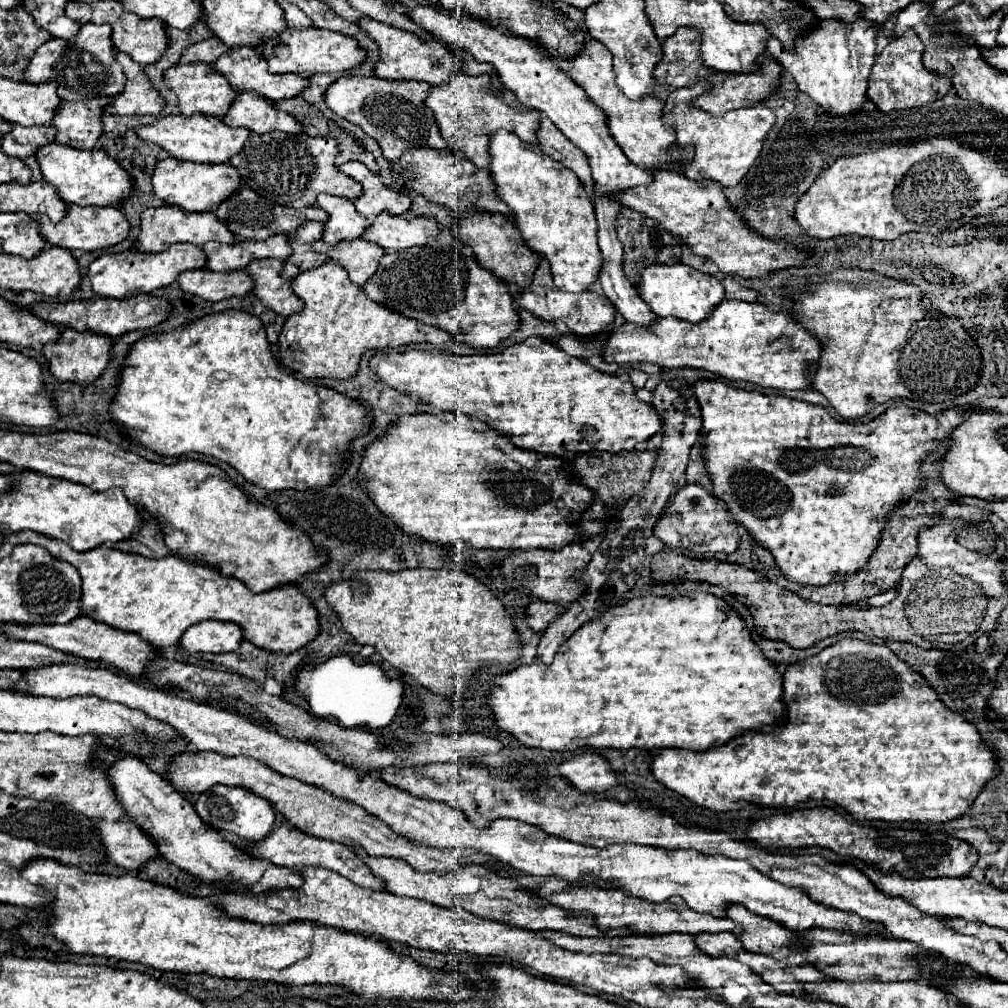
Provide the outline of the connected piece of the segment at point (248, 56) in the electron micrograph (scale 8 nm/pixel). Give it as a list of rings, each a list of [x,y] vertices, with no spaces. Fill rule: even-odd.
[[[234,47],[226,55],[222,55],[222,59],[218,59],[214,63],[214,67],[228,79],[228,83],[232,85],[234,91],[256,91],[258,95],[264,95],[270,101],[282,101],[282,99],[296,97],[310,85],[310,81],[302,75],[268,73],[268,63],[266,63],[266,59],[262,59],[262,51],[258,51],[254,47]]]

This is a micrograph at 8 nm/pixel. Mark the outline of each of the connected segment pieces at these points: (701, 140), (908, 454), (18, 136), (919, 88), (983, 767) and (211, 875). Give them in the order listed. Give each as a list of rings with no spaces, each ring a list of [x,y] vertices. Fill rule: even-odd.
[[[700,79],[698,83],[682,89],[674,89],[670,93],[670,99],[666,101],[664,109],[664,123],[676,125],[676,141],[678,145],[694,147],[694,159],[692,163],[680,165],[690,179],[702,181],[712,179],[720,181],[724,187],[734,187],[742,177],[750,171],[756,157],[760,155],[762,143],[766,141],[772,125],[776,123],[776,115],[766,105],[754,105],[748,109],[736,109],[722,117],[714,117],[698,107],[694,107],[696,97],[710,91],[712,83],[706,79]]]
[[[698,381],[692,389],[694,389],[694,395],[696,395],[700,409],[702,409],[702,423],[704,423],[702,435],[706,439],[706,469],[708,469],[712,483],[714,483],[714,495],[726,503],[732,517],[748,529],[748,533],[754,537],[754,541],[766,545],[772,551],[776,565],[780,567],[784,577],[788,581],[802,583],[802,585],[826,585],[826,583],[836,581],[838,577],[854,575],[854,571],[860,571],[860,567],[868,563],[870,555],[876,551],[876,547],[880,543],[880,535],[884,531],[882,523],[886,519],[890,519],[892,513],[902,503],[914,499],[916,491],[922,491],[926,487],[924,475],[920,471],[922,461],[932,451],[936,451],[942,441],[948,441],[954,427],[964,423],[970,415],[970,409],[962,409],[962,407],[948,409],[948,411],[938,413],[938,415],[928,415],[920,409],[912,409],[912,407],[906,407],[902,403],[894,403],[884,415],[872,419],[870,423],[848,423],[848,421],[832,417],[822,405],[810,405],[810,403],[788,399],[782,395],[762,395],[756,391],[736,389],[736,387],[724,385],[720,381]]]
[[[14,125],[14,129],[2,137],[2,151],[8,153],[10,157],[26,159],[32,157],[38,147],[44,147],[52,143],[56,137],[56,127],[22,127]]]
[[[910,29],[906,37],[898,37],[890,41],[886,49],[876,57],[866,95],[868,99],[874,101],[874,105],[882,113],[888,113],[894,109],[912,109],[912,107],[922,107],[926,103],[938,101],[946,93],[950,93],[950,89],[952,89],[952,83],[948,75],[932,73],[922,65],[922,41]]]
[[[842,639],[840,643],[834,643],[820,651],[814,657],[808,657],[808,661],[794,663],[786,667],[784,673],[784,699],[788,705],[788,723],[780,727],[780,733],[760,733],[750,731],[744,733],[730,743],[722,747],[712,747],[708,751],[688,751],[688,749],[662,749],[658,757],[654,757],[652,773],[654,777],[666,785],[668,789],[680,793],[682,797],[688,797],[692,803],[706,807],[710,811],[730,811],[730,809],[742,809],[746,805],[798,805],[808,800],[834,801],[836,805],[844,807],[854,819],[858,821],[920,821],[920,823],[946,823],[952,819],[960,819],[966,815],[966,809],[974,803],[982,787],[998,775],[998,765],[994,759],[992,749],[982,741],[978,729],[966,721],[962,715],[950,711],[936,695],[936,691],[914,671],[908,663],[902,663],[886,645],[874,645],[858,639]]]
[[[124,757],[114,763],[108,771],[108,777],[114,785],[118,801],[124,805],[126,813],[134,823],[146,831],[158,845],[160,855],[180,867],[182,871],[194,875],[202,883],[218,883],[218,879],[238,879],[246,883],[250,891],[278,891],[278,889],[300,889],[304,879],[296,875],[294,869],[278,867],[266,863],[264,859],[252,857],[248,851],[242,851],[234,843],[226,841],[216,829],[208,827],[196,813],[194,805],[186,801],[162,775],[152,773],[146,763],[136,757]]]

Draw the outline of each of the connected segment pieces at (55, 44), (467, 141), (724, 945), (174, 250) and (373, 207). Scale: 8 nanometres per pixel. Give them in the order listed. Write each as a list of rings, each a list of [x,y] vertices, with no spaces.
[[[84,23],[80,33],[72,39],[50,39],[40,45],[26,69],[28,83],[56,83],[58,95],[64,101],[82,101],[92,97],[114,97],[120,95],[126,83],[122,65],[114,59],[116,51],[112,45],[112,27]]]
[[[456,73],[452,75],[448,87],[430,87],[430,95],[426,99],[426,105],[434,111],[440,125],[442,137],[454,141],[454,151],[462,151],[478,169],[490,169],[490,135],[494,135],[494,131],[508,129],[526,143],[538,143],[536,131],[540,129],[542,117],[538,111],[516,111],[514,107],[502,103],[490,85],[490,75],[470,77],[466,73]]]
[[[700,933],[700,935],[696,935],[696,945],[704,953],[720,957],[720,955],[724,955],[724,951],[728,951],[730,947],[736,945],[734,939],[736,937],[732,933]]]
[[[174,243],[162,253],[140,253],[140,251],[122,251],[116,255],[102,255],[90,265],[90,281],[92,289],[100,297],[114,297],[114,299],[128,299],[140,293],[150,293],[162,287],[172,285],[180,273],[204,269],[206,267],[206,253],[192,245],[192,243]]]
[[[352,161],[346,165],[340,165],[340,171],[350,175],[352,179],[356,179],[364,189],[364,195],[354,201],[360,215],[372,219],[372,217],[380,215],[382,211],[388,211],[390,215],[404,215],[410,211],[412,199],[408,195],[402,195],[402,193],[394,191],[392,187],[388,187],[382,181],[382,177],[372,173],[366,165]]]

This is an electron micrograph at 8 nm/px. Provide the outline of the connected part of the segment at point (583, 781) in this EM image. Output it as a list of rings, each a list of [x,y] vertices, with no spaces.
[[[584,753],[564,761],[558,771],[574,783],[576,789],[584,793],[606,793],[608,789],[618,785],[616,773],[612,771],[610,763],[596,753]]]

